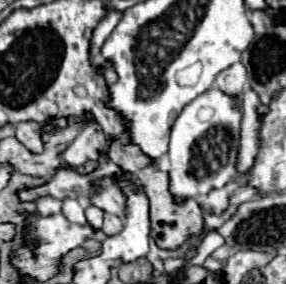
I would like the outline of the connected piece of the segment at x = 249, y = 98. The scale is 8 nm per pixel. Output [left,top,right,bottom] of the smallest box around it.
[235,88,259,176]

